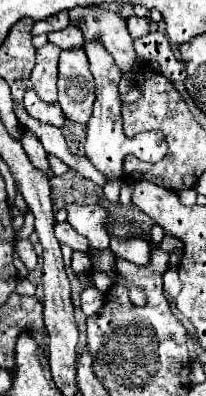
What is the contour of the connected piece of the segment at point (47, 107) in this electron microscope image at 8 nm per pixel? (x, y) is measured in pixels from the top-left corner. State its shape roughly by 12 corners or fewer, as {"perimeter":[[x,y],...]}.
{"perimeter":[[35,90],[25,92],[23,106],[33,118],[61,128],[59,104],[45,104]]}

